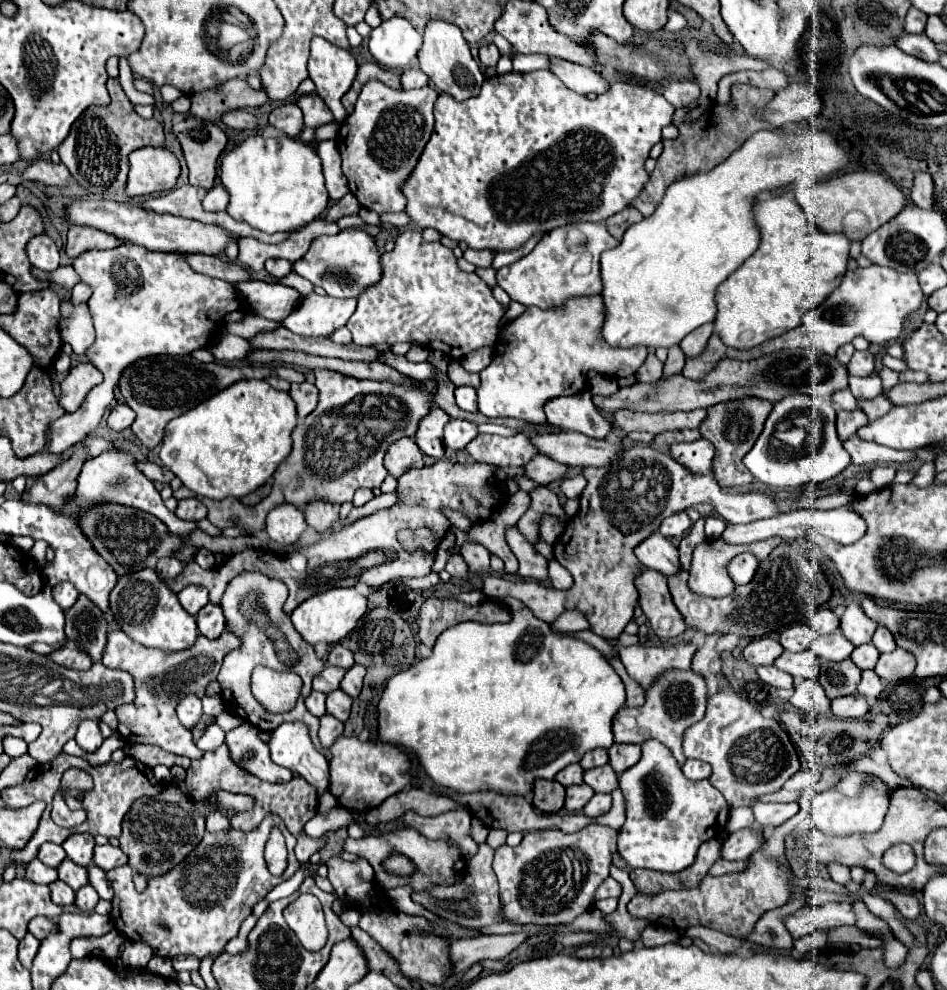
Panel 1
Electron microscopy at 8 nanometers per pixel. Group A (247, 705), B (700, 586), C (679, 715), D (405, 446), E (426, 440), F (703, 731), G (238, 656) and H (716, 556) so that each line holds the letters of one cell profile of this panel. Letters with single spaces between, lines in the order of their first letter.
A G
B H
C
D
E
F

